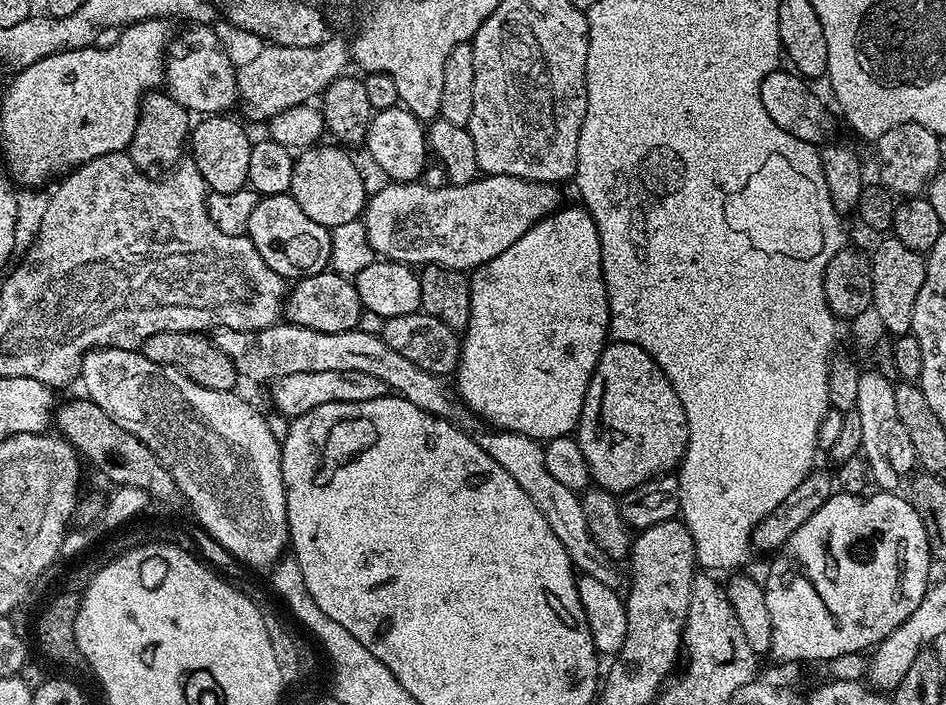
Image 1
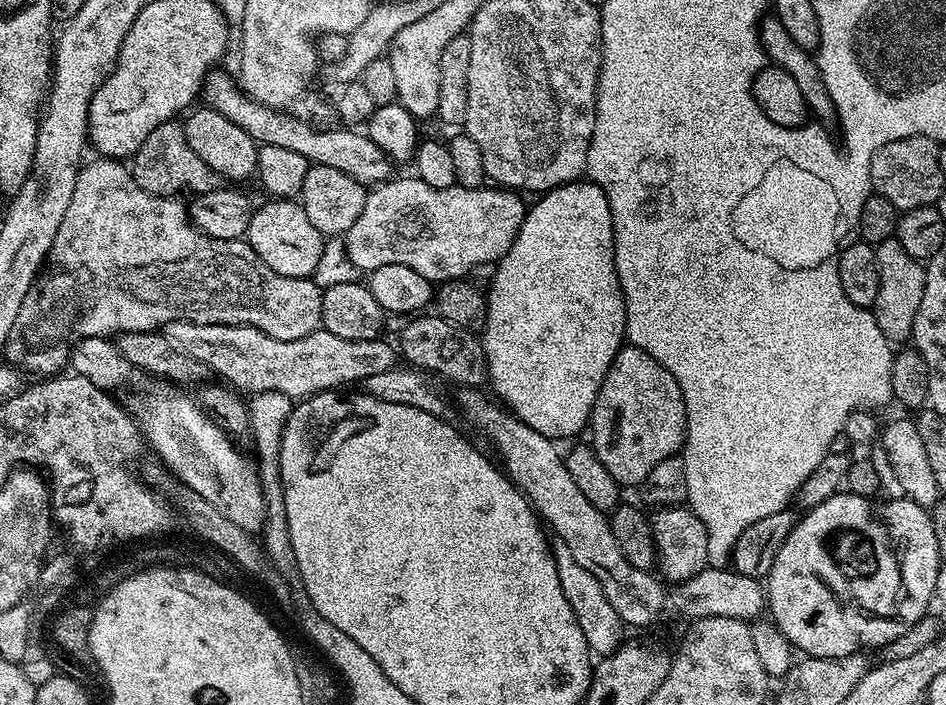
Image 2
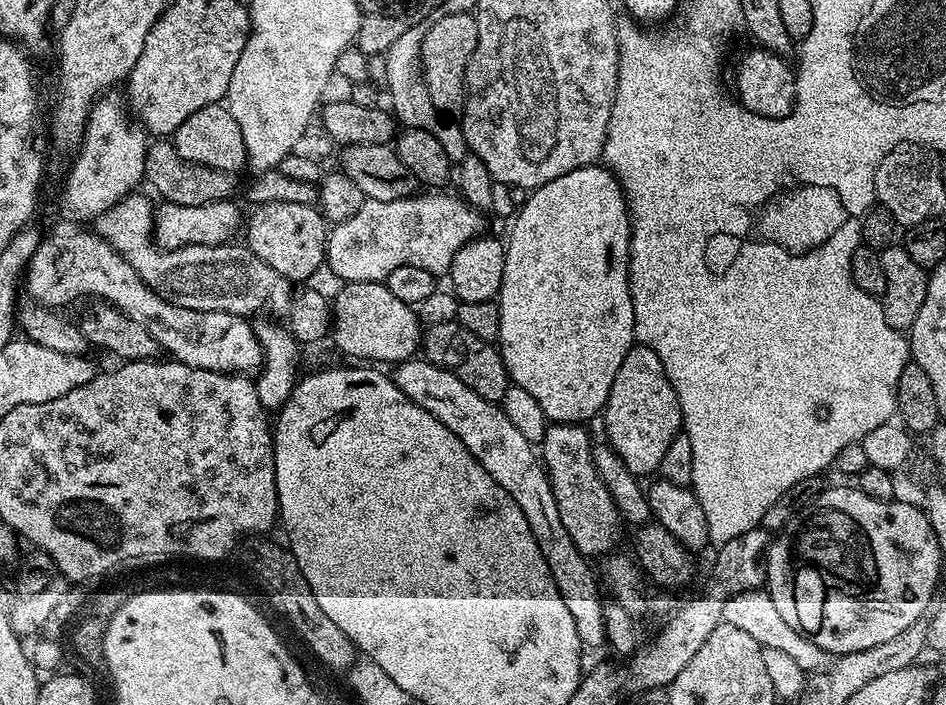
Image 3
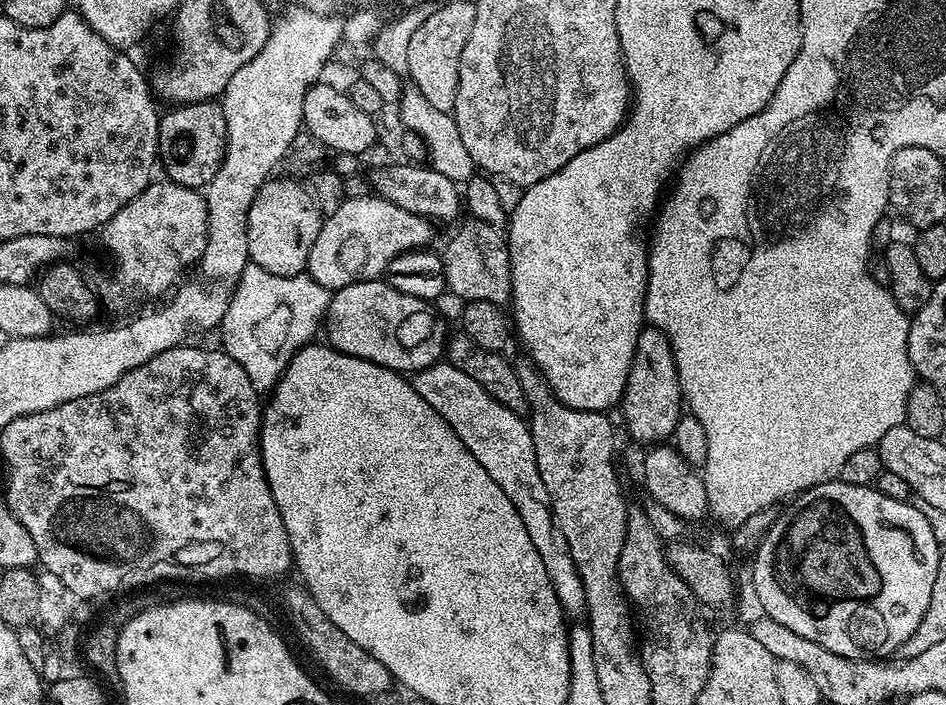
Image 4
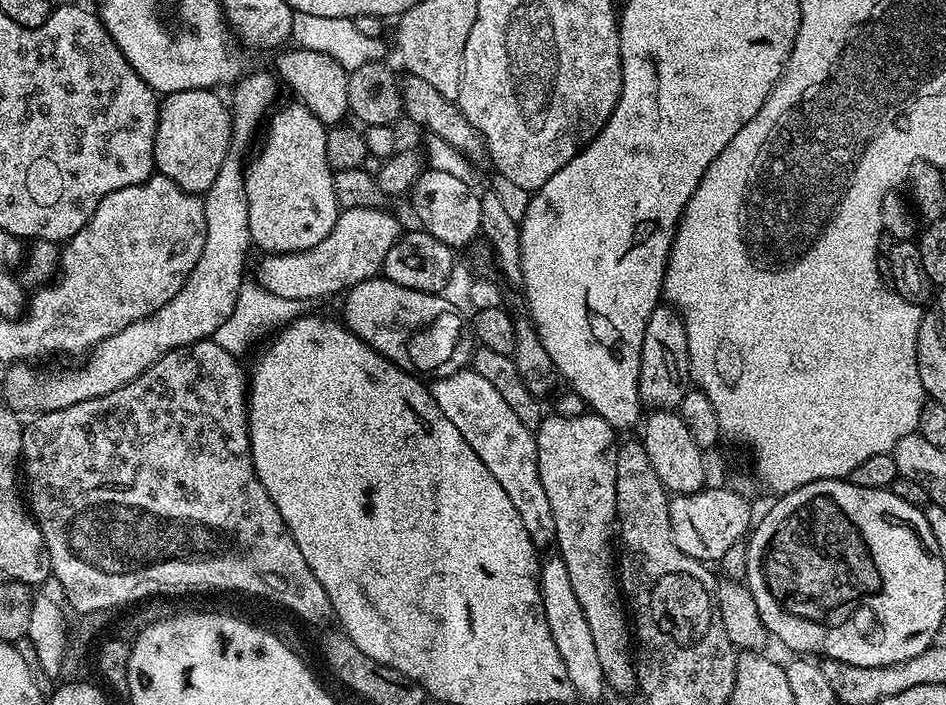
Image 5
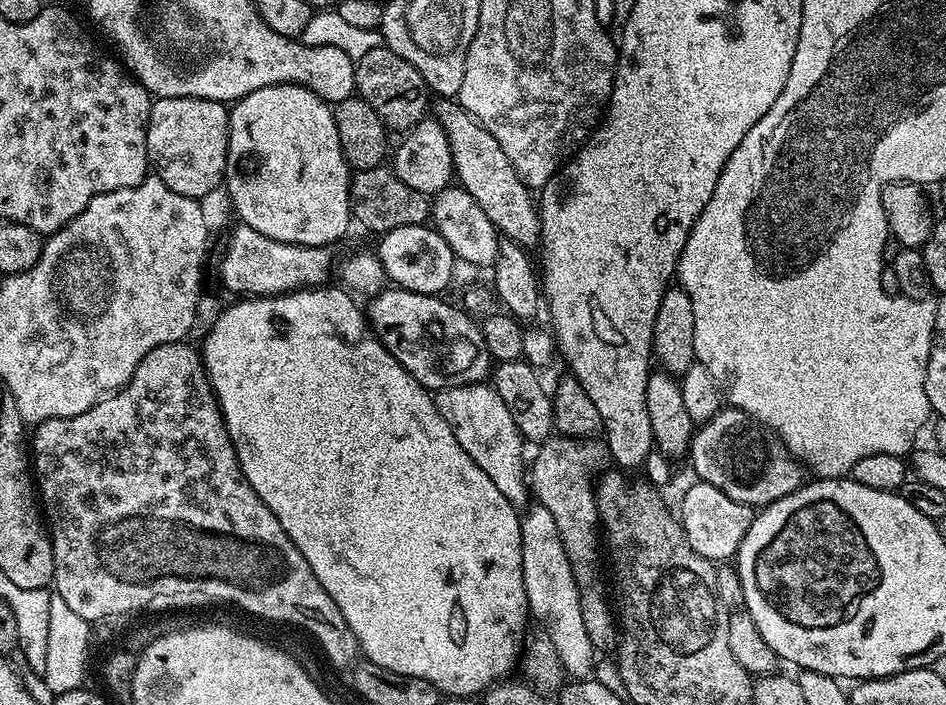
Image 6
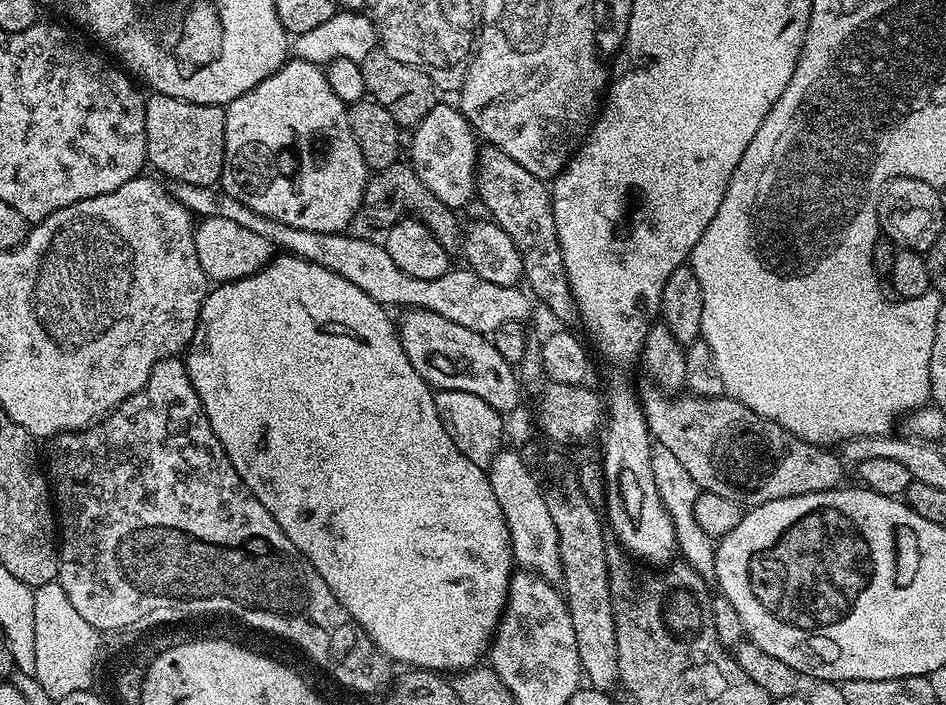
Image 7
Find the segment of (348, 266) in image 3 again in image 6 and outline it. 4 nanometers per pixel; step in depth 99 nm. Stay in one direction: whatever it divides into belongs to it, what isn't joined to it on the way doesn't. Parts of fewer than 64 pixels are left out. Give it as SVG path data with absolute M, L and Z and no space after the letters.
M237 223L236 229L228 236L228 245L220 256L220 280L232 292L248 296L281 296L283 292L295 292L297 288L324 286L329 283L328 275L333 274L332 256L327 247L307 248L301 244L278 242L274 238L266 238L266 234L258 234L258 230L250 230L250 226Z

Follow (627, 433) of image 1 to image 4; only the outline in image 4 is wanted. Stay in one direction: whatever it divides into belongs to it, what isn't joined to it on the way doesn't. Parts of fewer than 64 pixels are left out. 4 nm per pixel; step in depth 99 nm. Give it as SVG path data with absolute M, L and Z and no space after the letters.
M651 326L640 329L630 374L626 378L624 399L620 401L618 408L619 411L624 411L624 424L628 427L629 434L643 446L656 446L667 441L674 426L678 426L682 415L680 379L672 347L662 330Z

